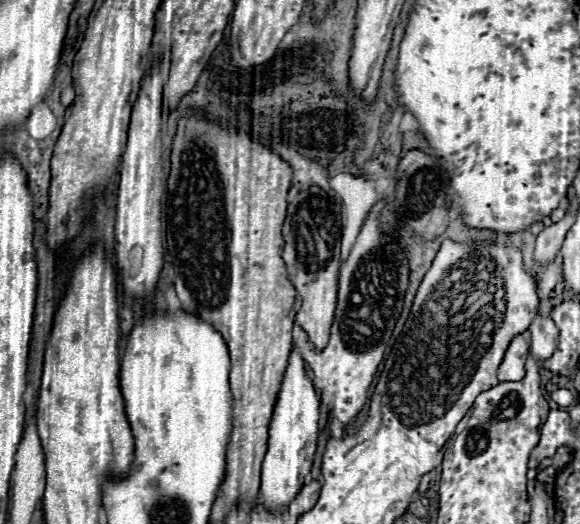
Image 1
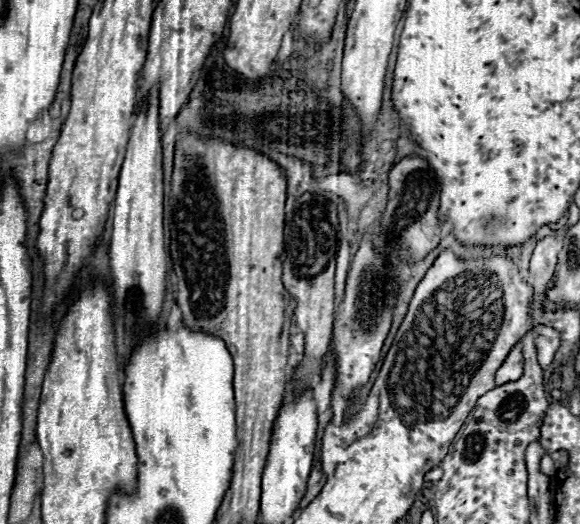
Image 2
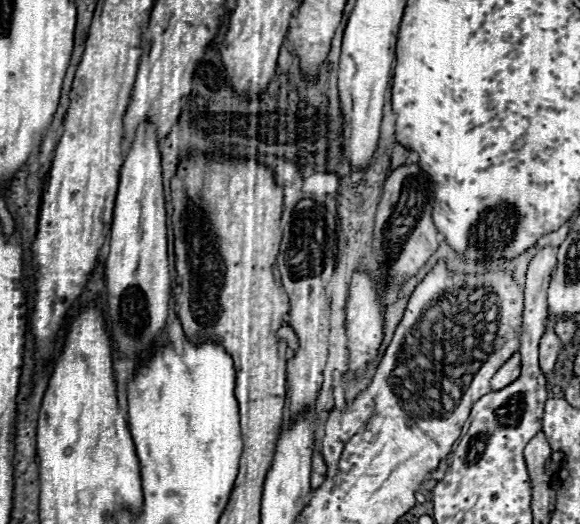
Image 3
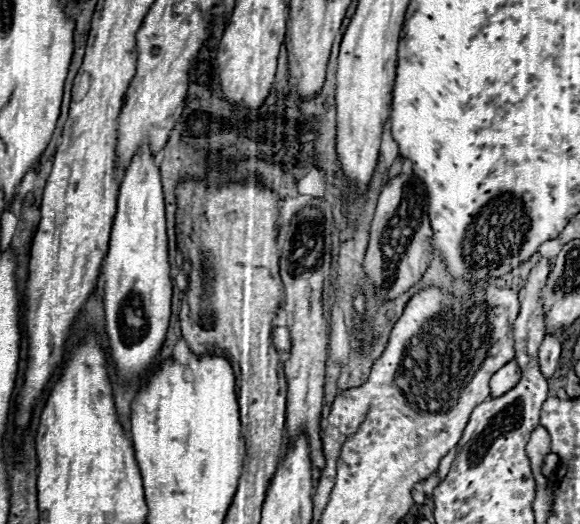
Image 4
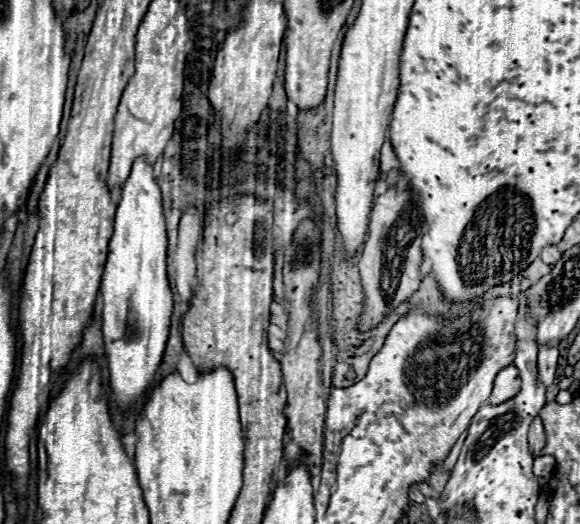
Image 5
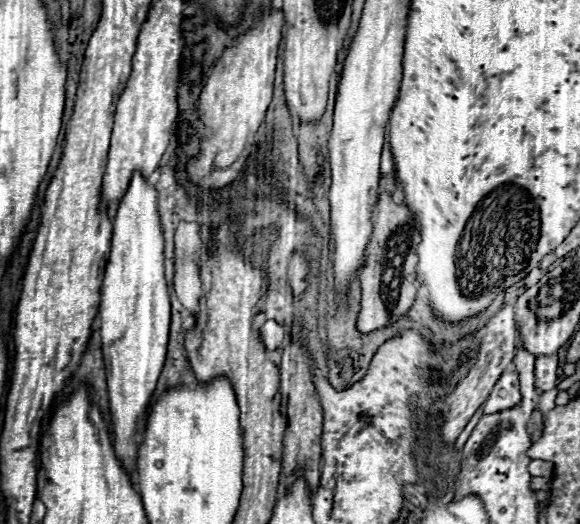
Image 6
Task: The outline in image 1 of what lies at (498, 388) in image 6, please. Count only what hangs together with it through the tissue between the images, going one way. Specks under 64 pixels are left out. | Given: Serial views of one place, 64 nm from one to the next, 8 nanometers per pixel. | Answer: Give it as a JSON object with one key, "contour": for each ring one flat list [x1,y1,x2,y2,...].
{"contour":[[518,334,514,336,514,340,510,342,506,356,500,364,498,370,498,380,500,382,518,382,526,376,526,358,530,352,530,338,528,334]]}

